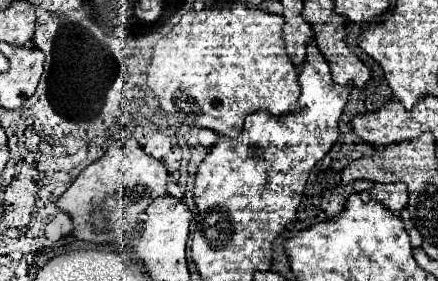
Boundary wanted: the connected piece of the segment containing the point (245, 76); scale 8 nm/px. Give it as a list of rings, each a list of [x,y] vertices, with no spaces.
[[[230,2],[200,12],[190,10],[166,36],[162,36],[154,44],[146,84],[150,92],[158,98],[158,104],[164,110],[164,114],[174,116],[182,124],[210,128],[220,136],[236,138],[242,132],[242,124],[248,114],[260,108],[268,108],[270,114],[282,116],[298,106],[300,84],[294,64],[286,56],[282,40],[284,18],[278,14],[244,6],[246,4],[242,2]]]

